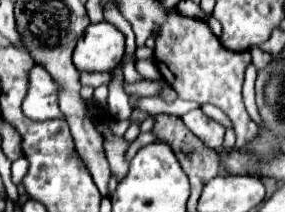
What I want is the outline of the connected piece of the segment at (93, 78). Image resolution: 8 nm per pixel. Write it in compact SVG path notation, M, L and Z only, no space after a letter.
M80 73L80 83L82 85L98 87L100 83L108 85L108 81L110 81L110 73Z

